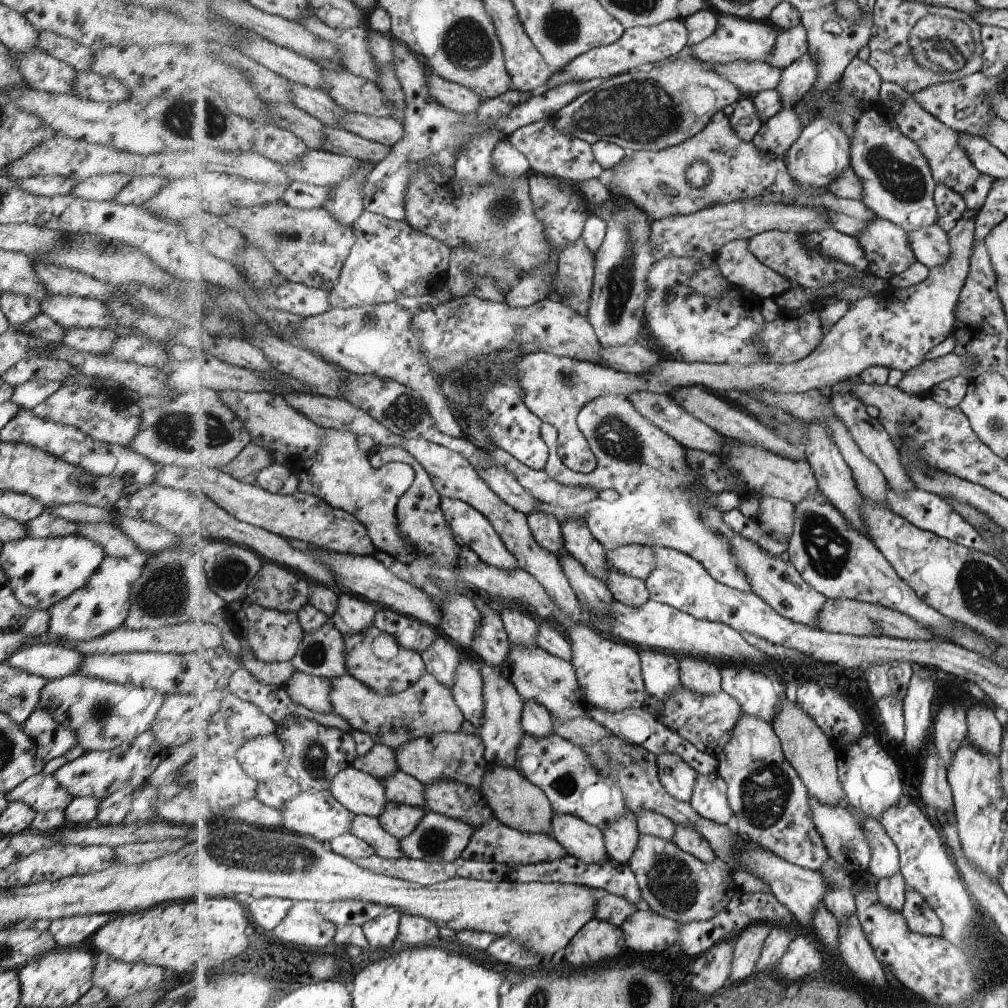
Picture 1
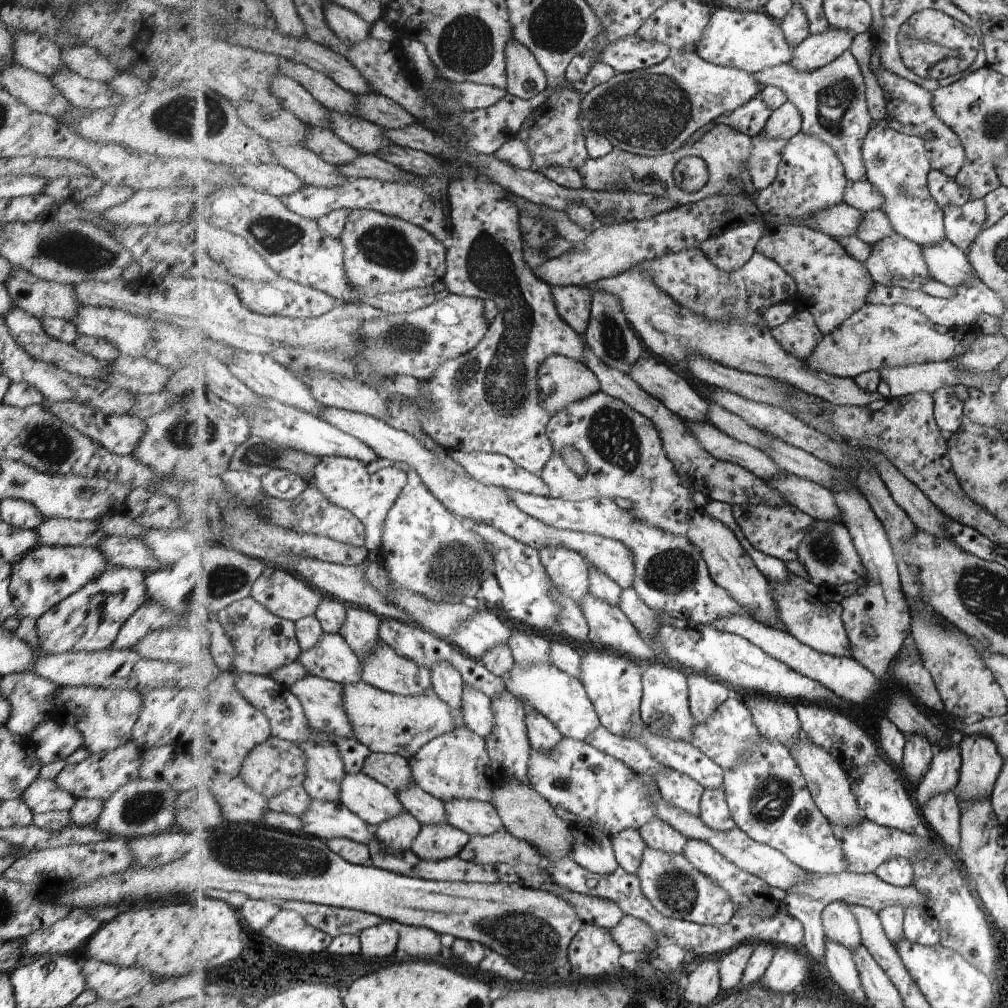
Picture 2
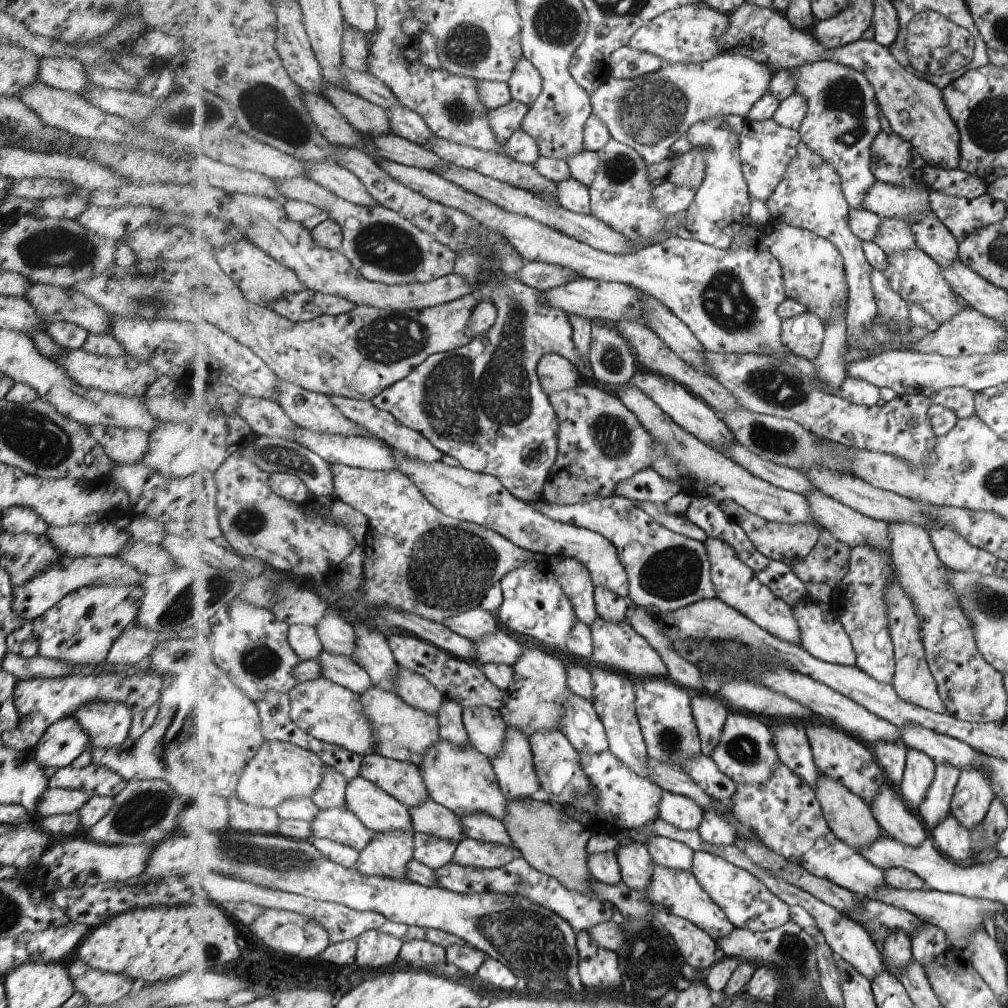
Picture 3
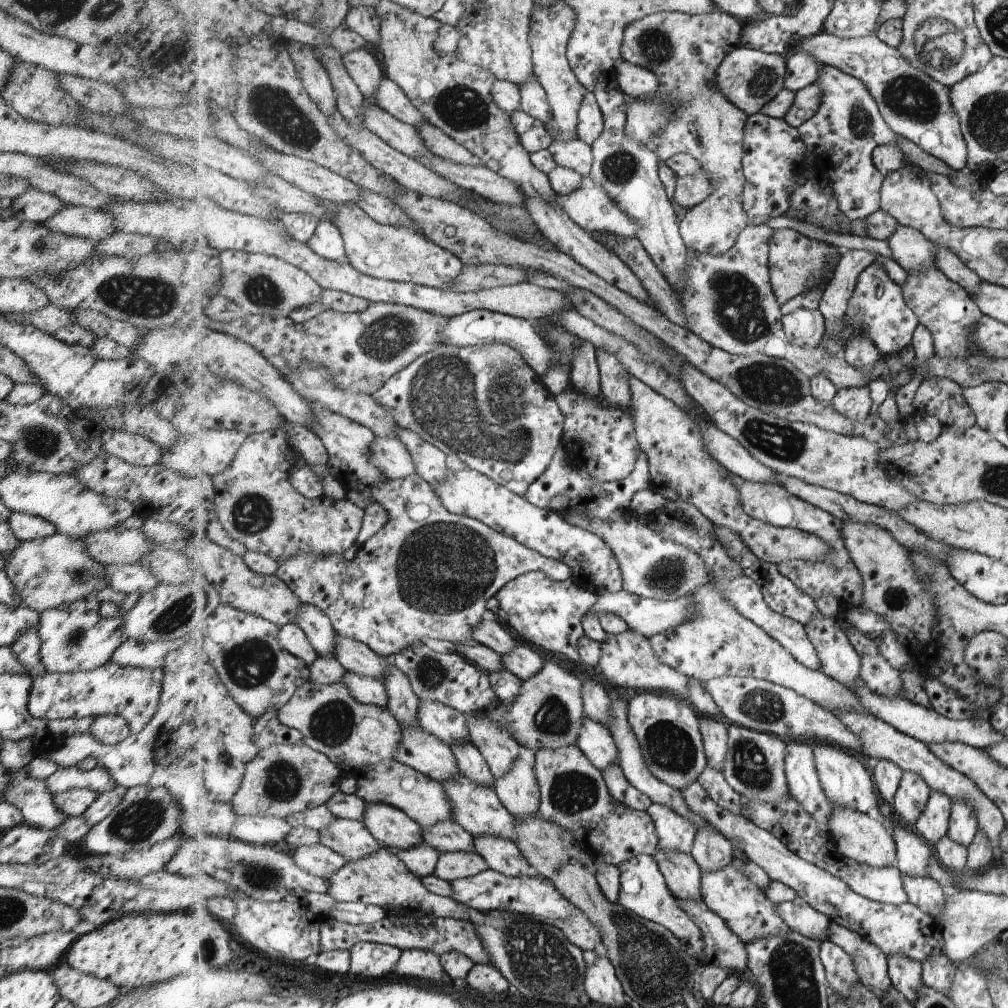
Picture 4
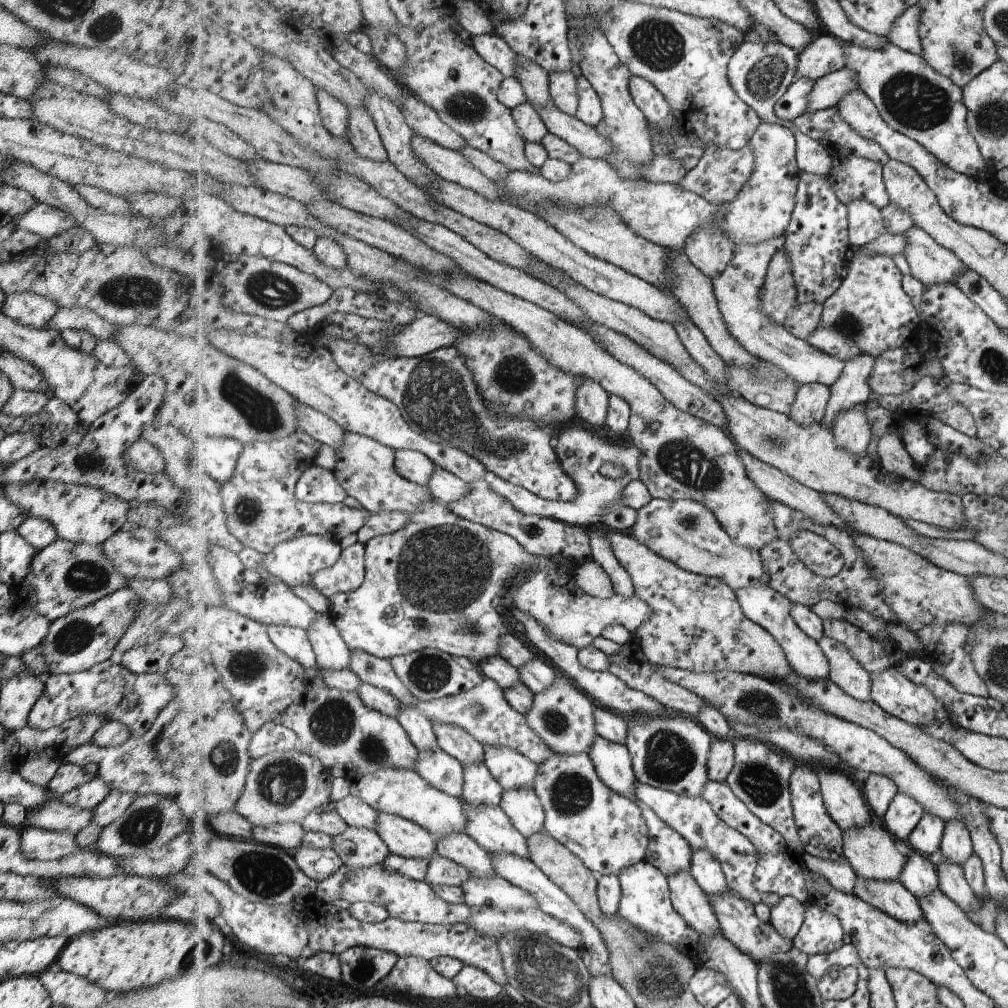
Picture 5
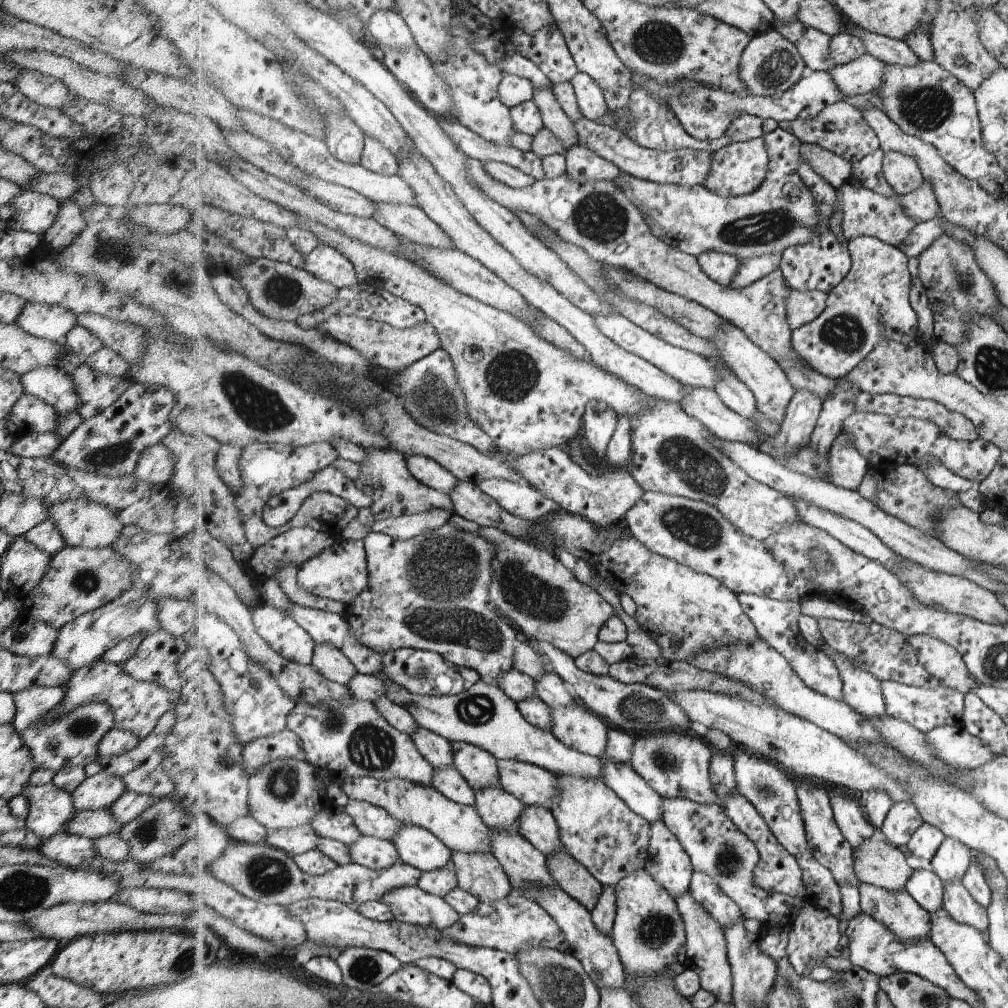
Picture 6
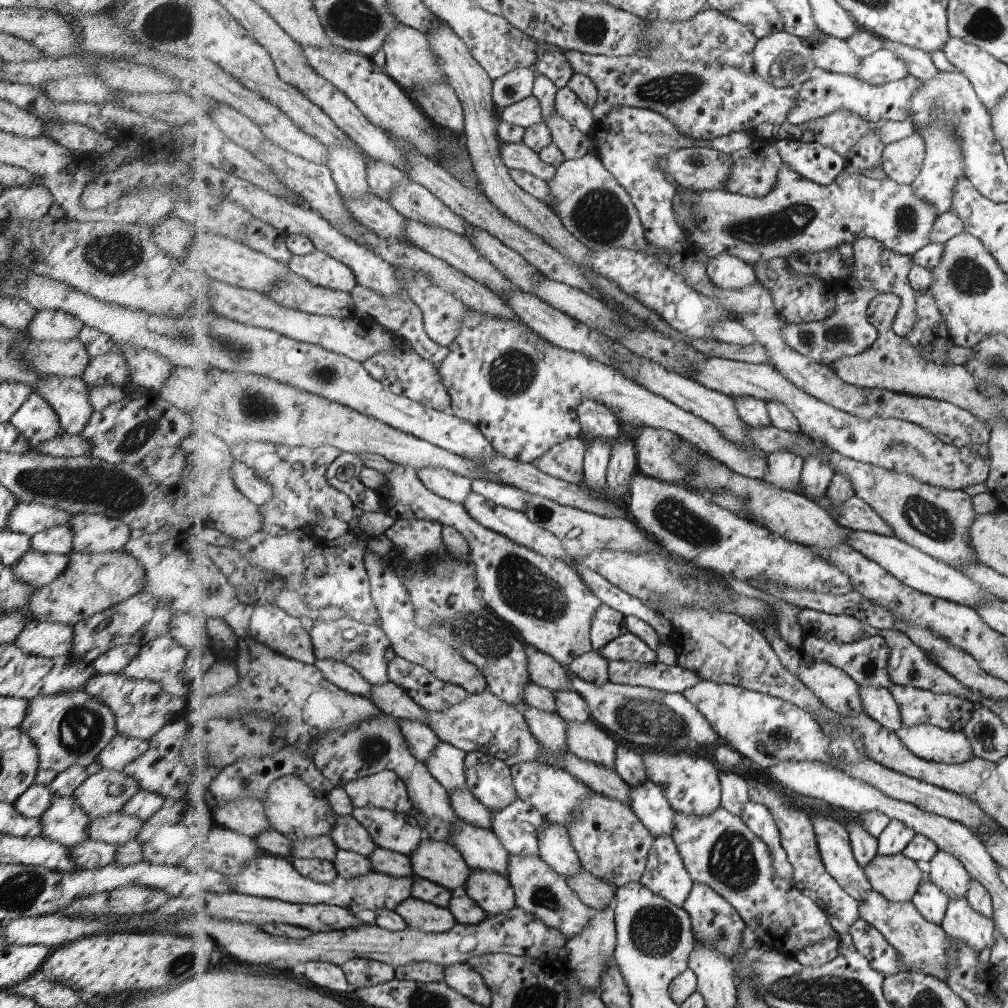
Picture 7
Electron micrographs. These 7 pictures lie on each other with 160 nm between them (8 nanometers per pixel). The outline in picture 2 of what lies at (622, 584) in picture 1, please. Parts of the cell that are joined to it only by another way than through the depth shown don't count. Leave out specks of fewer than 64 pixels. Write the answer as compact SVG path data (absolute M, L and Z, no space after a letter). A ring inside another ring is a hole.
M630 586L629 589L622 592L619 605L627 613L631 622L640 630L644 638L656 633L658 629L656 611L637 594L634 586Z

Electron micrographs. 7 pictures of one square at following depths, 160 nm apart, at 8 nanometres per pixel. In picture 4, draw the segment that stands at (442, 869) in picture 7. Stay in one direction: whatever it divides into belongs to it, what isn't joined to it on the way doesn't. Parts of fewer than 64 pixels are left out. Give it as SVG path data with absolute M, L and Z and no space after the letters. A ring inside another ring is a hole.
M365 801L363 823L383 846L410 849L425 842L422 826L403 810L381 801Z

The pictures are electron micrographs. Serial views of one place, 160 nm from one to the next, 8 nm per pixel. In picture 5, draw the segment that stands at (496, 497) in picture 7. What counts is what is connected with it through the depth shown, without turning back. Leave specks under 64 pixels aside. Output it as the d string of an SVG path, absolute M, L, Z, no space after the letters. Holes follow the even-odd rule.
M574 426L565 429L560 435L556 435L554 445L558 457L563 463L563 468L569 472L578 486L578 496L573 500L552 501L541 498L525 487L499 478L491 471L486 474L487 482L501 496L512 502L517 510L525 514L554 518L589 530L601 526L599 523L603 523L603 527L613 530L631 530L636 525L638 509L626 505L622 501L622 496L625 487L640 478L640 466L644 455L634 440L628 434L619 437L606 429L587 430L587 428ZM607 462L623 466L628 474L620 479L606 477L602 473L602 468L603 464Z

